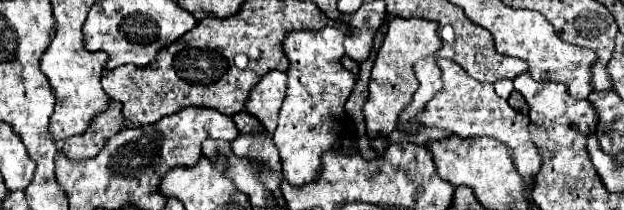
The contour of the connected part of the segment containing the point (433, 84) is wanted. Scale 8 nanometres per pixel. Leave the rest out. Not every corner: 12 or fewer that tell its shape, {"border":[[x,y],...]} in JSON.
{"border":[[435,57],[415,65],[419,89],[401,113],[399,129],[417,129],[417,113],[441,89]]}

